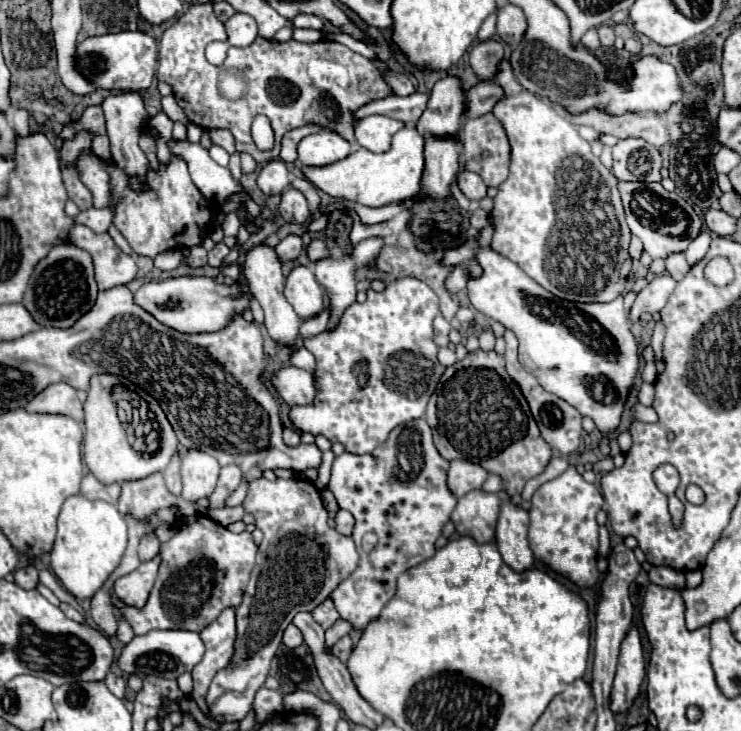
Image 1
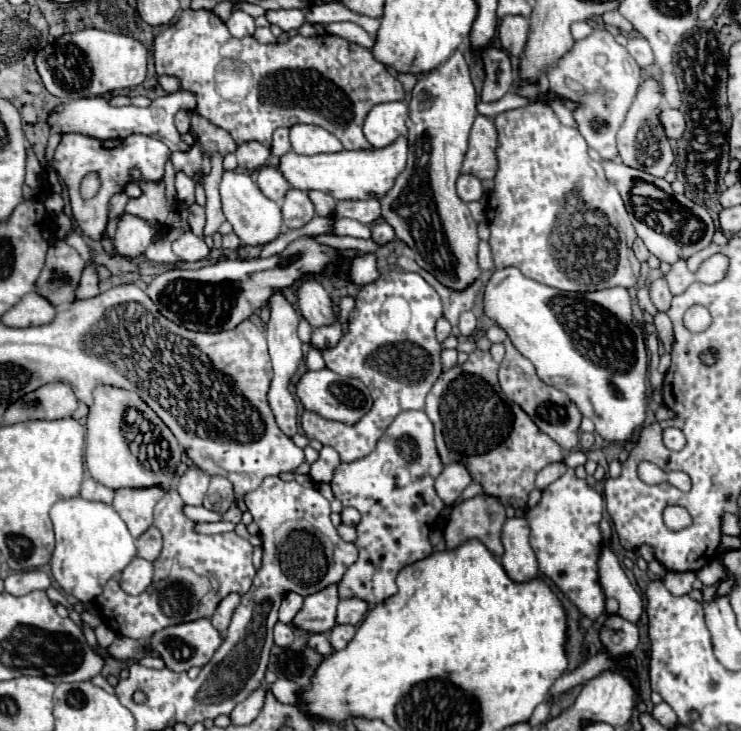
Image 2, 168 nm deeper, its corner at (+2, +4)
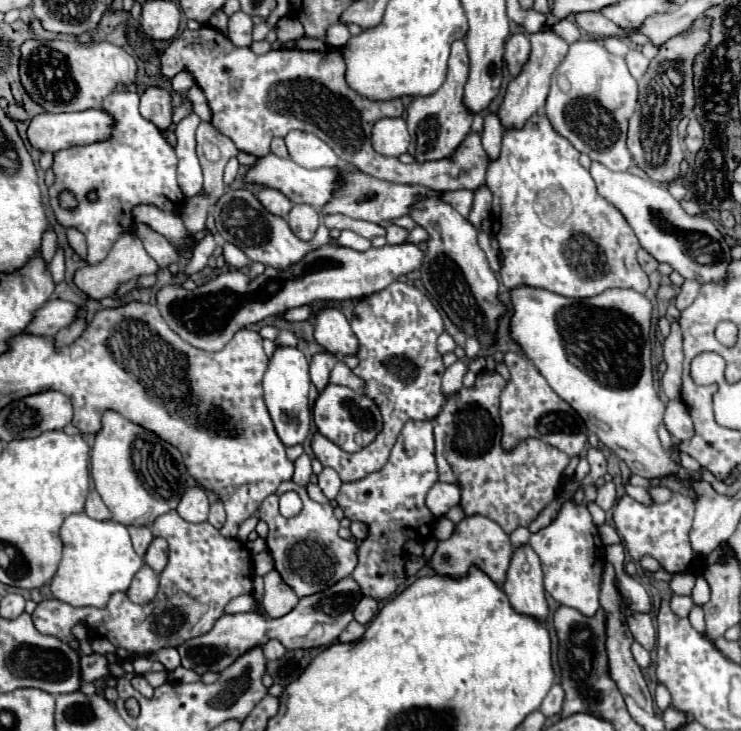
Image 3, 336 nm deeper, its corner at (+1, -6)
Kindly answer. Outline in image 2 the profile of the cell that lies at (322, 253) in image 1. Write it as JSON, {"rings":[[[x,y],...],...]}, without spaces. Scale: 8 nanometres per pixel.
{"rings":[[[460,50],[416,82],[408,108],[408,166],[396,178],[390,194],[380,200],[382,218],[394,228],[396,238],[412,248],[414,260],[424,270],[434,274],[444,286],[462,290],[480,276],[480,270],[476,262],[476,222],[466,202],[456,194],[468,134],[478,114],[476,90]]]}

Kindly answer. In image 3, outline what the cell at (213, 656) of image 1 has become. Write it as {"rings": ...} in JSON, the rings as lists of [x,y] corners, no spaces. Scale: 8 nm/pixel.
{"rings":[[[243,594],[243,596],[237,596],[235,600],[231,600],[231,604],[227,604],[227,614],[249,612],[251,608],[255,608],[255,598],[251,594]]]}

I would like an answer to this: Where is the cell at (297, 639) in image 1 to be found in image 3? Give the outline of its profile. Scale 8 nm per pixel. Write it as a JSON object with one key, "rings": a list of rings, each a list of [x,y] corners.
{"rings":[[[269,640],[267,644],[263,644],[263,654],[265,654],[265,660],[277,660],[285,654],[287,650],[283,648],[283,644],[279,644],[279,640]]]}

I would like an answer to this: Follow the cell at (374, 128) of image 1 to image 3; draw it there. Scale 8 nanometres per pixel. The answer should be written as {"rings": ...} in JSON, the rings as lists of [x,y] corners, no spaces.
{"rings":[[[381,118],[373,126],[371,142],[381,156],[401,156],[409,146],[409,132],[403,118]]]}

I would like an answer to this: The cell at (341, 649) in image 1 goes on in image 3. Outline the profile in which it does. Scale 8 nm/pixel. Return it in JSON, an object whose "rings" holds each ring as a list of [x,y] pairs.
{"rings":[[[351,620],[351,622],[349,622],[349,626],[341,632],[339,642],[355,642],[355,640],[359,640],[359,638],[363,636],[365,628],[367,628],[365,624],[359,624],[357,620]]]}

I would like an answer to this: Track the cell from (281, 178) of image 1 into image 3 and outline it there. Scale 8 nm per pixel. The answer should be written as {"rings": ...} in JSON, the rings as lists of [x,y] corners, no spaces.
{"rings":[[[261,188],[259,194],[257,194],[257,198],[259,198],[259,202],[261,202],[271,214],[281,216],[281,218],[285,218],[285,216],[289,214],[291,206],[293,206],[279,190],[273,190],[273,188]]]}

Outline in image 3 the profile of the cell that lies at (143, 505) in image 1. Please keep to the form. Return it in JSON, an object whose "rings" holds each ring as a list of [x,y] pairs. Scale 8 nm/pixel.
{"rings":[[[129,526],[129,534],[131,534],[131,540],[133,540],[133,548],[135,548],[135,552],[143,558],[145,552],[147,552],[147,546],[149,546],[151,540],[153,540],[151,530],[145,528],[145,526],[141,526],[141,528],[133,528],[133,526]]]}

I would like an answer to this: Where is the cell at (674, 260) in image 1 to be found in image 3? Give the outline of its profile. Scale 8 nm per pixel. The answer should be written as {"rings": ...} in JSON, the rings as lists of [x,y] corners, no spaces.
{"rings":[[[685,280],[683,286],[679,288],[677,296],[675,296],[675,306],[677,306],[679,310],[685,310],[687,306],[691,306],[693,300],[697,298],[697,294],[699,294],[699,286],[701,286],[701,284],[699,284],[697,280]]]}

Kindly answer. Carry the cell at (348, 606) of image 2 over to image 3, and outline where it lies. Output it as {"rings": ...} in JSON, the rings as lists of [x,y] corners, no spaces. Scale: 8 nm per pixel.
{"rings":[[[365,596],[355,608],[355,620],[359,620],[361,624],[369,624],[377,612],[379,612],[379,602],[375,598]]]}

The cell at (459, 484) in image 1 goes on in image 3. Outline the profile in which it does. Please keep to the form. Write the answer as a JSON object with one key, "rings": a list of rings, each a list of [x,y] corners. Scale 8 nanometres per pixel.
{"rings":[[[435,482],[431,486],[431,490],[427,492],[425,504],[427,504],[427,508],[431,510],[431,514],[435,518],[441,518],[443,514],[447,514],[449,508],[459,504],[459,498],[461,498],[461,494],[459,494],[459,488],[455,484]]]}

